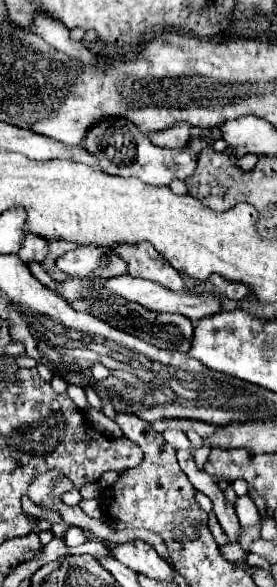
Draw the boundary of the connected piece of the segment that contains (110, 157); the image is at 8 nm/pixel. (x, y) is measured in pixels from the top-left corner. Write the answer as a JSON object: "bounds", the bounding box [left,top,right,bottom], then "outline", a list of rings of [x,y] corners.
{"bounds":[84,120,198,186],"outline":[[[102,120],[94,128],[90,128],[84,146],[92,156],[100,160],[104,172],[122,178],[138,178],[152,186],[168,186],[174,178],[178,180],[190,178],[196,170],[196,160],[198,160],[198,154],[192,148],[168,150],[154,146],[148,140],[148,136],[140,134],[140,130],[136,130],[136,126],[128,120],[118,120],[118,124],[116,120]]]}

